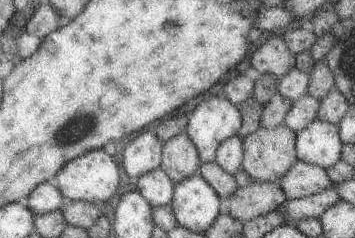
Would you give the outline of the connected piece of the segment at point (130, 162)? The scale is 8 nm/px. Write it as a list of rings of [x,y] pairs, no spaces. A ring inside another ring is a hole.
[[[141,131],[125,145],[119,165],[132,178],[138,178],[160,164],[162,141],[151,132]]]

